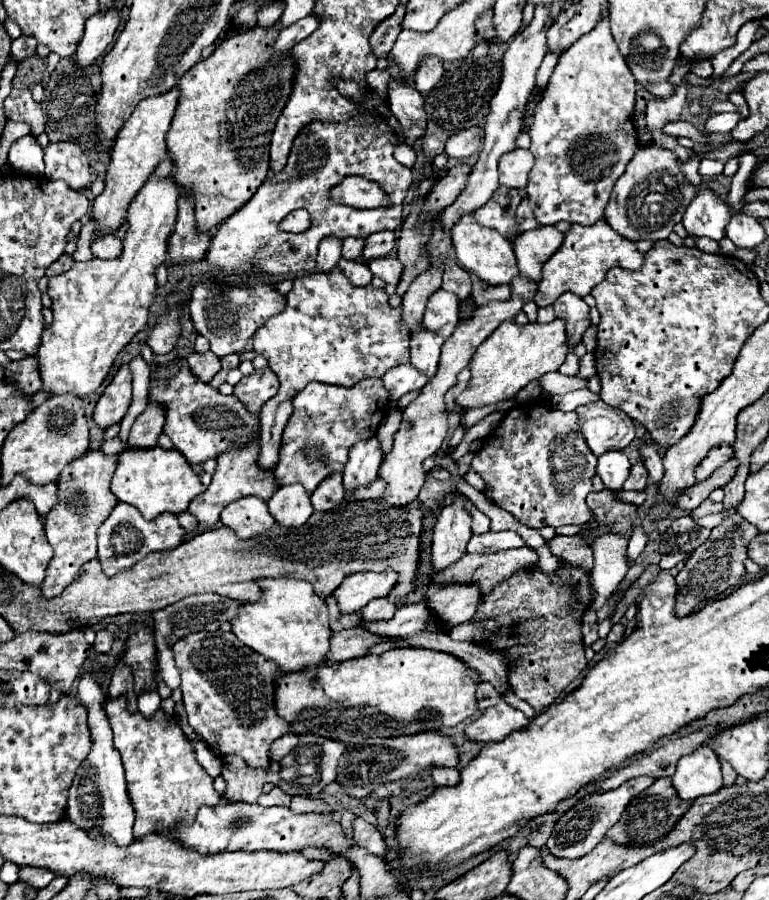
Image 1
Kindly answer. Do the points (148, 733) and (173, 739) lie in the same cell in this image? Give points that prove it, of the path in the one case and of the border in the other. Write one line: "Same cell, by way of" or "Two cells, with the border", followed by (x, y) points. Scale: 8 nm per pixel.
Same cell, by way of (161, 735)

